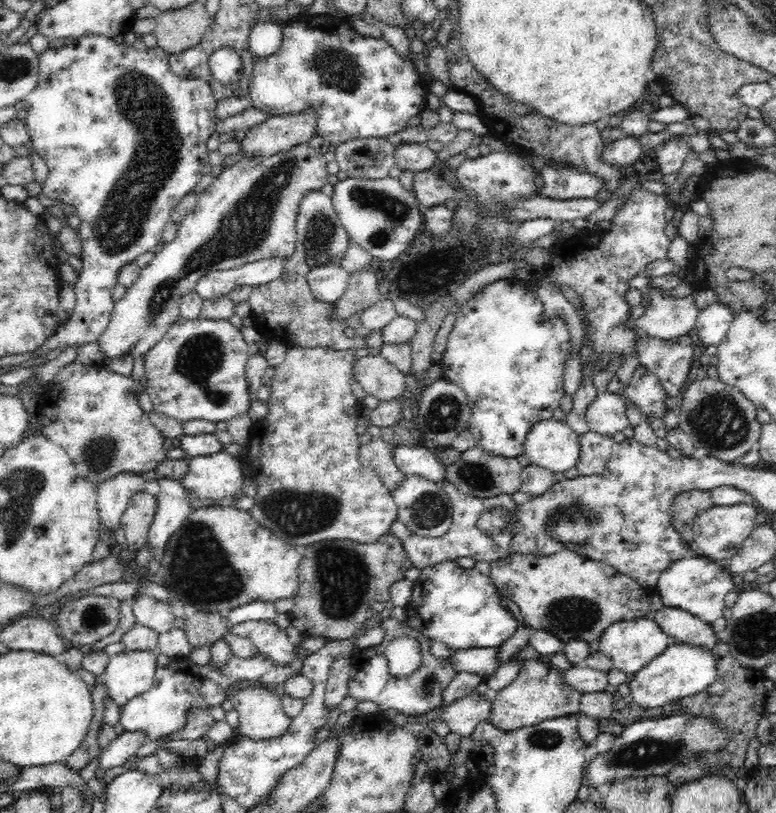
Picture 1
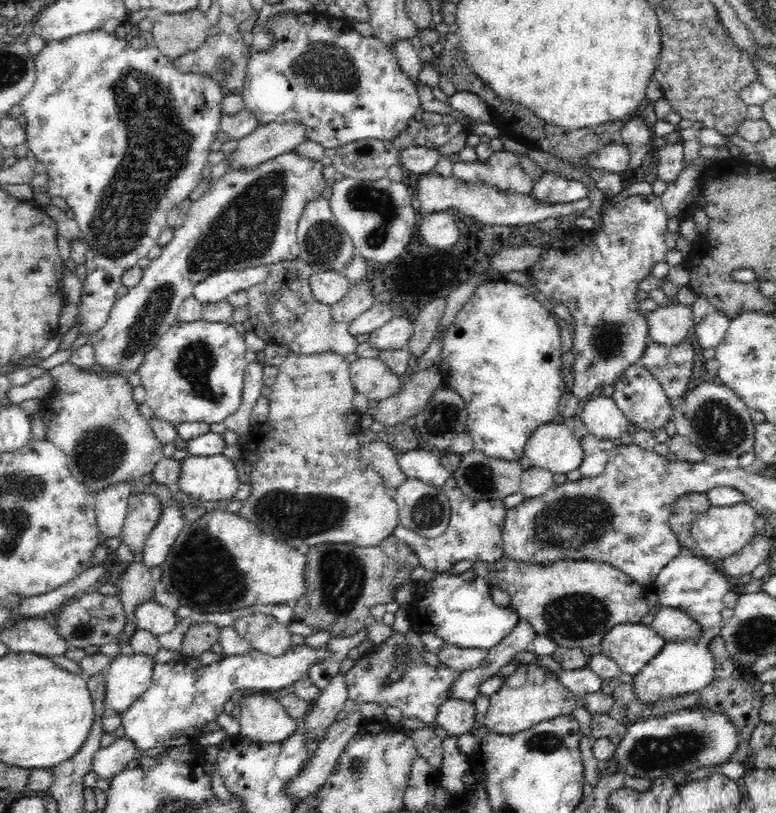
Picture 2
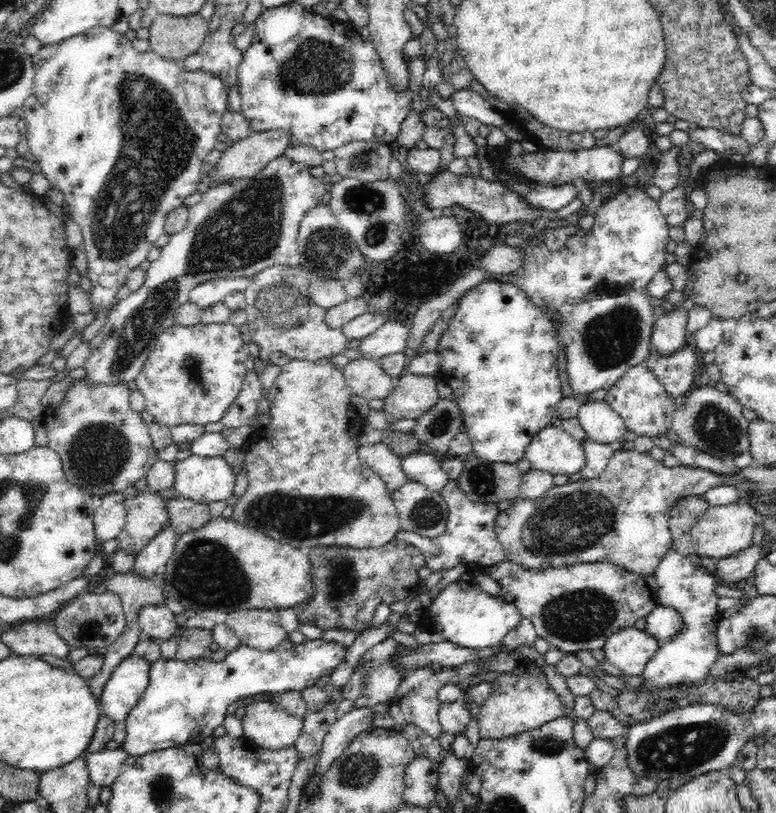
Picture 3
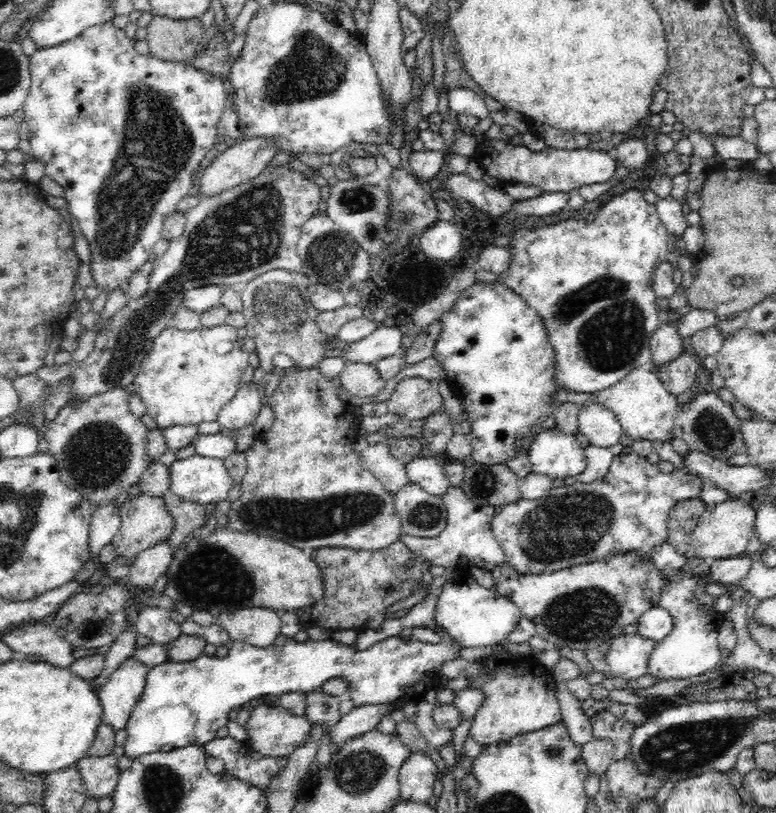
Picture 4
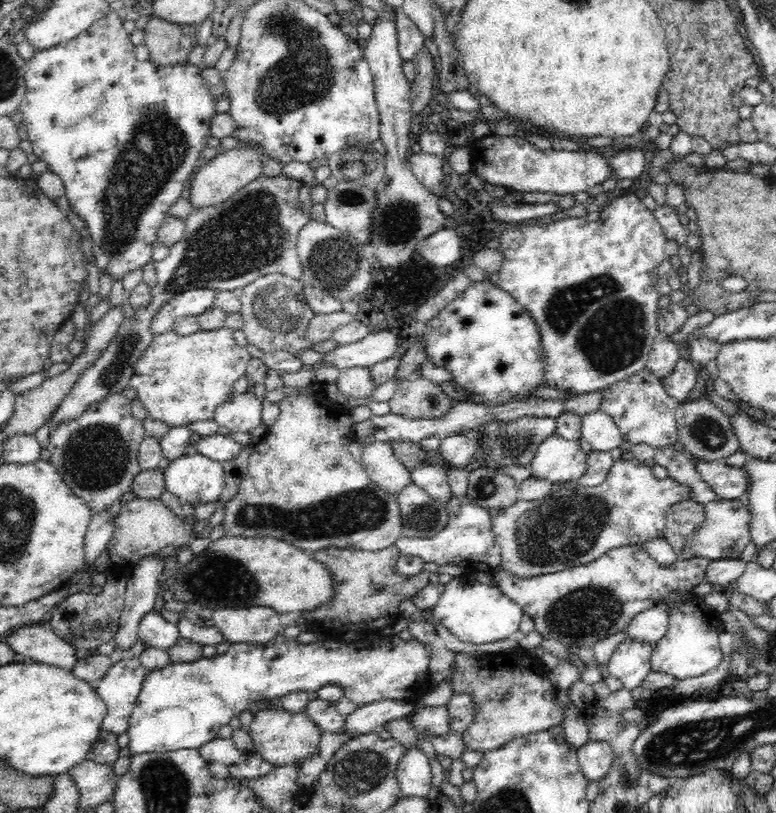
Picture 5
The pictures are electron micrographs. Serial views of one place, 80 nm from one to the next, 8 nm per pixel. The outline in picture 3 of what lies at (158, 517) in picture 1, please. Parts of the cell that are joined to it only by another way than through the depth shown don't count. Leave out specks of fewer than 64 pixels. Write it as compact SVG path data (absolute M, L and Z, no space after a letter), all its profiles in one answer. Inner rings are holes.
M168 524L152 540L135 555L134 573L152 578L156 573L163 572L165 564L175 549L178 535L174 525Z

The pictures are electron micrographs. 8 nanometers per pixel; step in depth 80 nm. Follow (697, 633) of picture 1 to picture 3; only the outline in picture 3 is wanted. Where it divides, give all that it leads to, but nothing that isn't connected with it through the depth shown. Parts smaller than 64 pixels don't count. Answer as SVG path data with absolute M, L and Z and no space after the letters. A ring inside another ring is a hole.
M658 605L646 616L647 634L659 642L668 641L683 630L683 617L674 608Z

